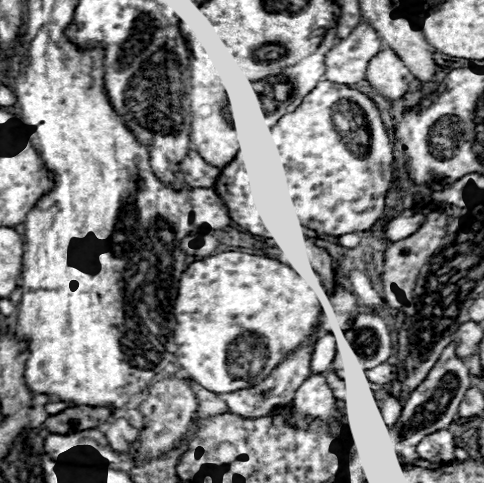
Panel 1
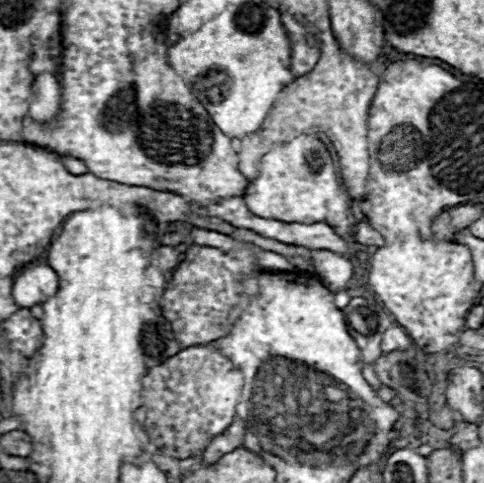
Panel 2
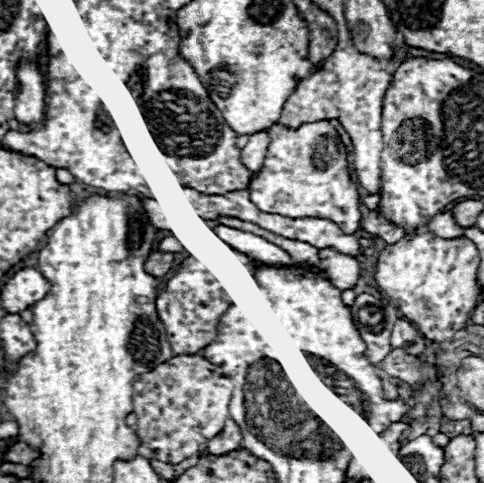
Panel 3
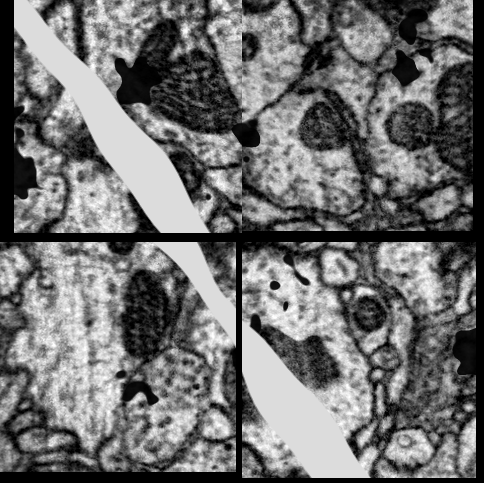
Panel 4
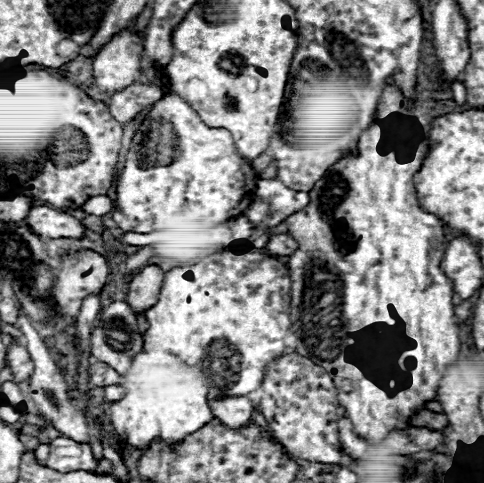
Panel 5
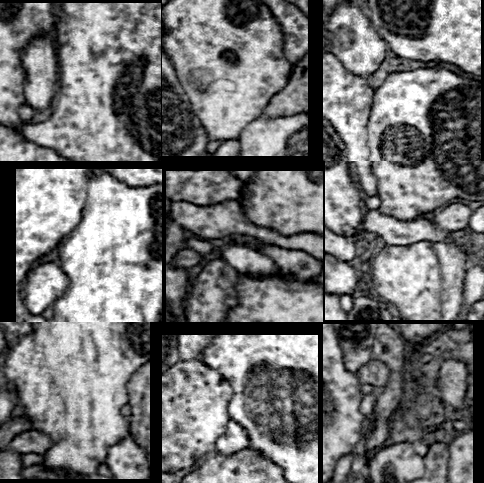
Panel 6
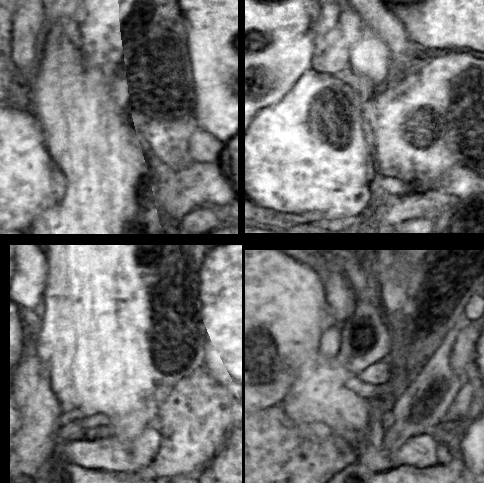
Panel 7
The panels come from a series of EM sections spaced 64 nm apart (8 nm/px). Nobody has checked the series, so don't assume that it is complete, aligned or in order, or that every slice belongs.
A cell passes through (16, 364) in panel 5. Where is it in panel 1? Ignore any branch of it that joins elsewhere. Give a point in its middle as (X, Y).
(469, 337)

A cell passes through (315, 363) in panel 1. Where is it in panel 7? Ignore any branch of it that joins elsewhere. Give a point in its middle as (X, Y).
(332, 342)

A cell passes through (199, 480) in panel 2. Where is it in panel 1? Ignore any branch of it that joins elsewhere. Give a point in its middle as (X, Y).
(275, 469)

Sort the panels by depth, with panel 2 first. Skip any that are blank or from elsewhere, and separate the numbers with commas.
2, 3, 6, 4, 5, 7, 1

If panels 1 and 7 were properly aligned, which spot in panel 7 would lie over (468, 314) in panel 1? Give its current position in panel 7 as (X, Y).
(465, 312)

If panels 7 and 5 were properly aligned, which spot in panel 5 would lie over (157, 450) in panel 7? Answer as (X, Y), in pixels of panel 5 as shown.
(339, 436)

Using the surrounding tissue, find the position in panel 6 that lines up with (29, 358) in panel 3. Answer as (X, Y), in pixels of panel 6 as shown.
(26, 348)

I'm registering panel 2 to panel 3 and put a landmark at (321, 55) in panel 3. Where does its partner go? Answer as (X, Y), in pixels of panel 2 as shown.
(307, 65)

